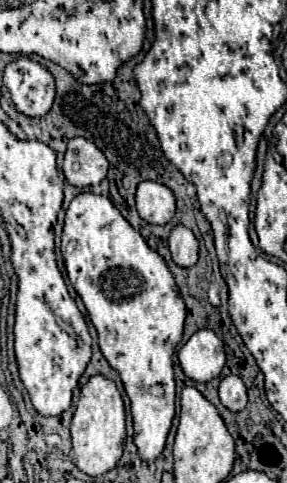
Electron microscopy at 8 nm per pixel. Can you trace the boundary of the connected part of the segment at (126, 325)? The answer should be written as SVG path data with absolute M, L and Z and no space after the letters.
M78 193L64 221L62 255L70 283L82 297L98 331L98 345L120 373L130 399L134 443L146 461L154 461L166 443L174 419L174 351L182 341L186 305L164 257L122 217L106 195Z

